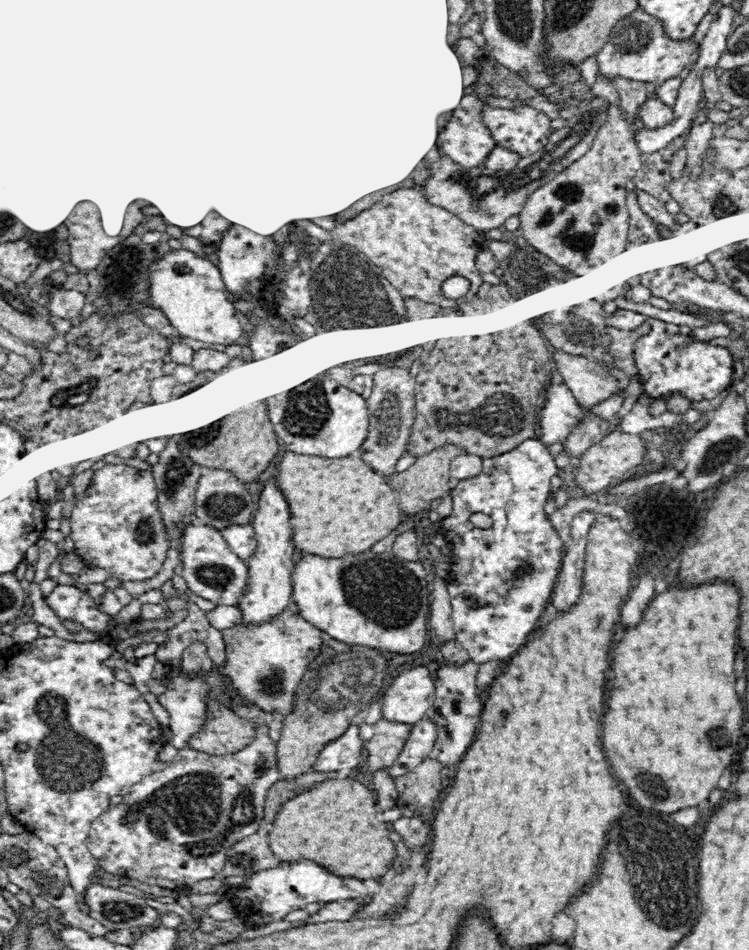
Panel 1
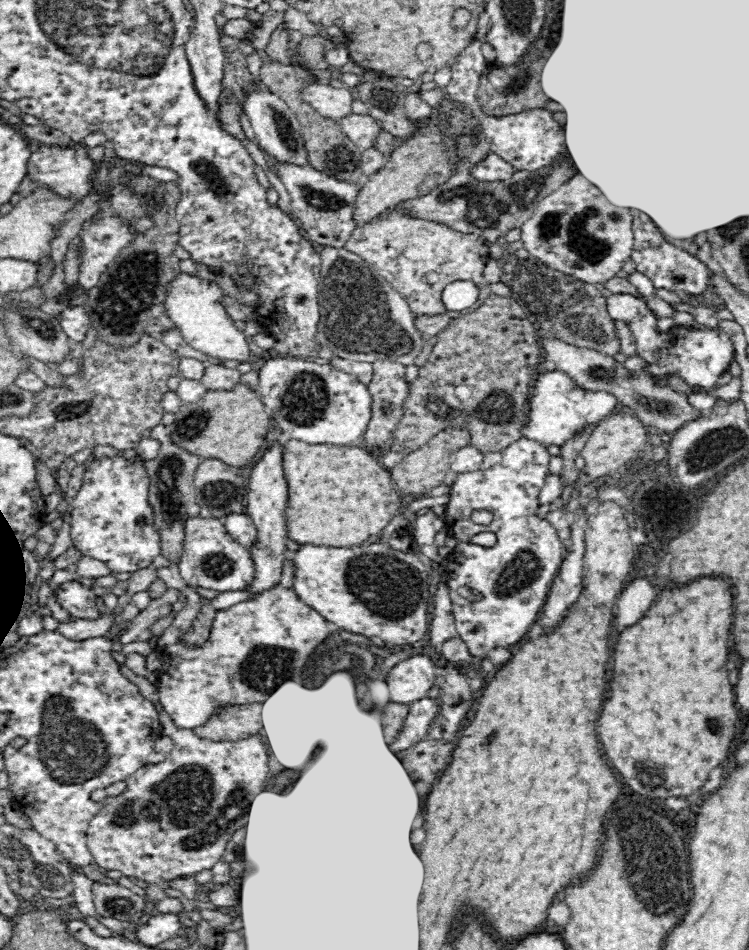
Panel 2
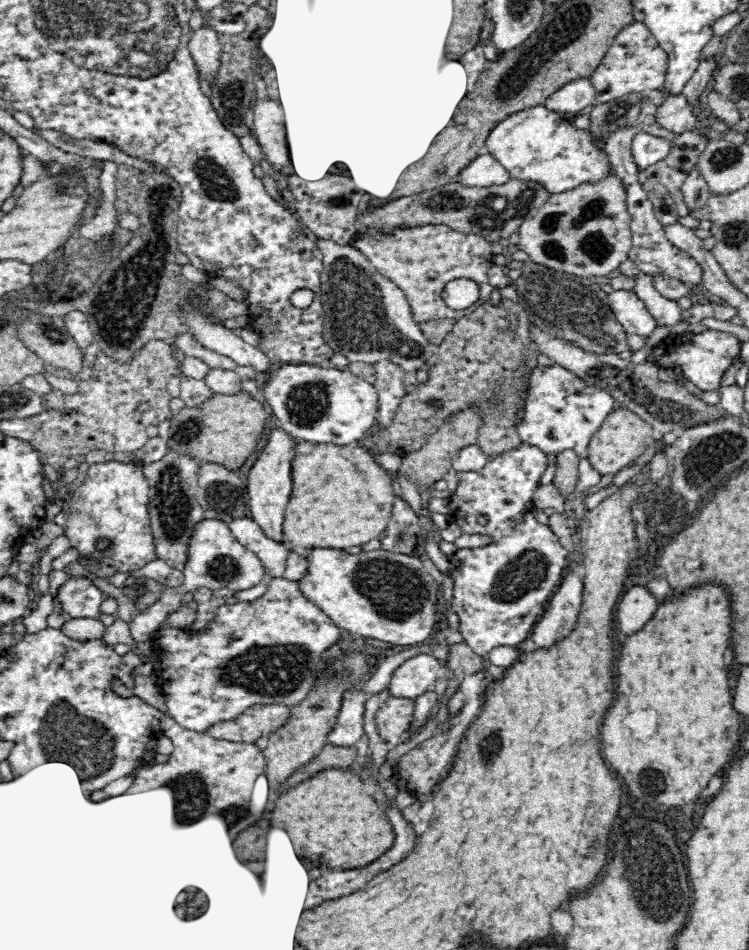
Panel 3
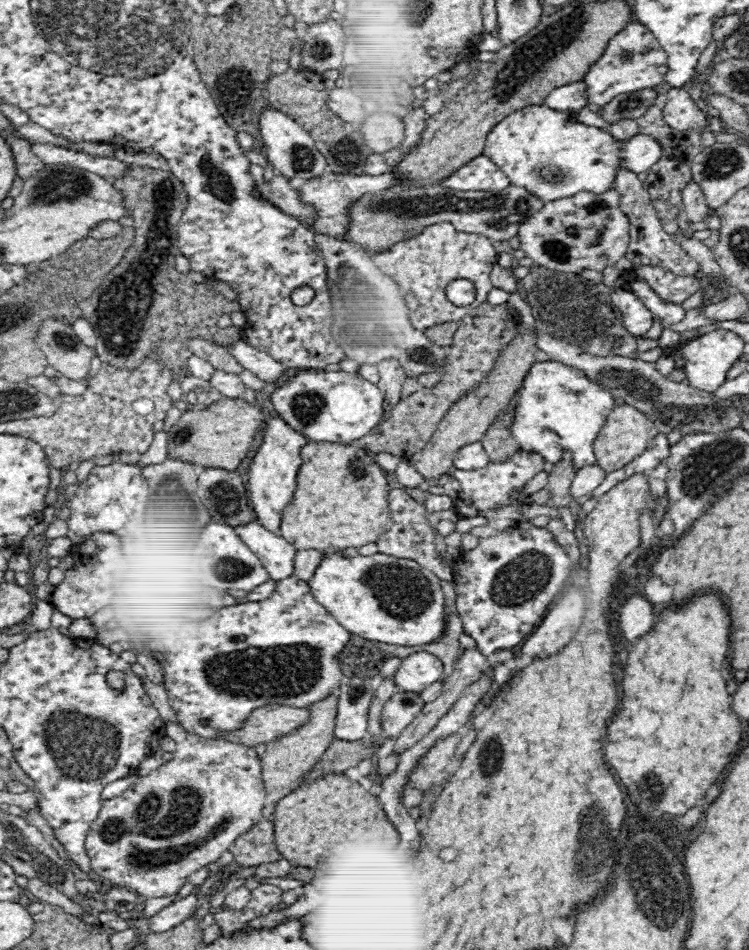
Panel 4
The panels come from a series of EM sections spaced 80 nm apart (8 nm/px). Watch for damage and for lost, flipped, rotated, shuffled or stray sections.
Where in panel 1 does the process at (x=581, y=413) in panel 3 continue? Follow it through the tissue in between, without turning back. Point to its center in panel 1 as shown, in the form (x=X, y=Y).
(x=563, y=415)

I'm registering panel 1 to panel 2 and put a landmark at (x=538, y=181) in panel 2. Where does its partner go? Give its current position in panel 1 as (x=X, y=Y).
(x=535, y=173)

